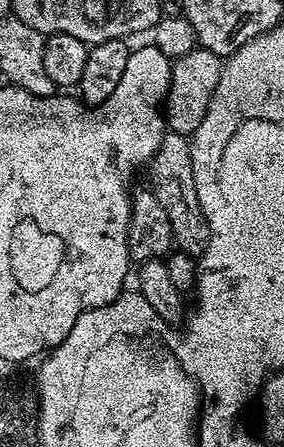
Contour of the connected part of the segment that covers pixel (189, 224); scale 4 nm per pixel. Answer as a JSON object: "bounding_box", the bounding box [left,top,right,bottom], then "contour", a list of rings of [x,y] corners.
{"bounding_box":[148,131,210,257],"contour":[[[167,131],[160,142],[160,150],[148,165],[150,181],[148,187],[154,193],[156,202],[160,202],[168,222],[172,222],[175,245],[189,256],[201,257],[202,251],[210,243],[208,222],[200,210],[200,198],[196,198],[196,178],[192,178],[192,154],[190,141],[178,133]]]}

